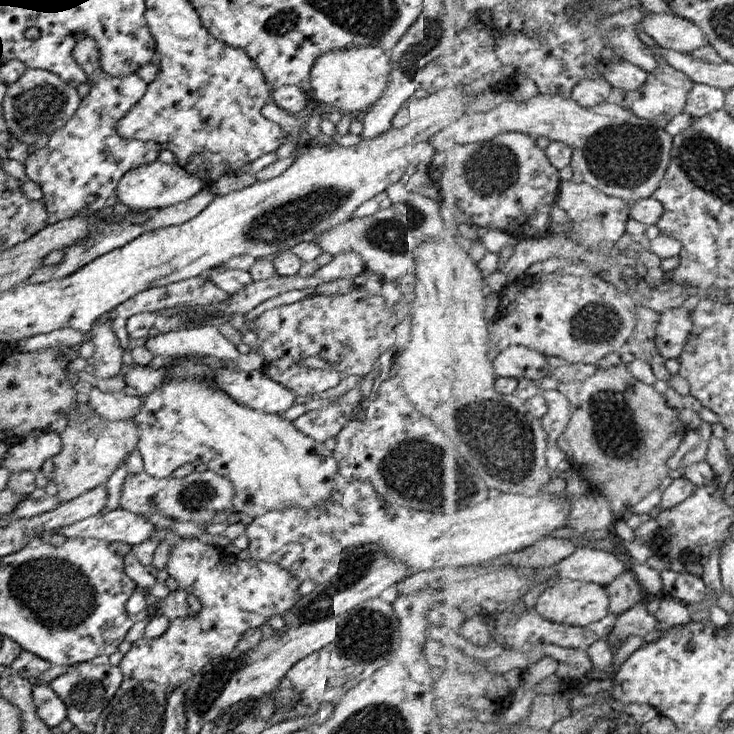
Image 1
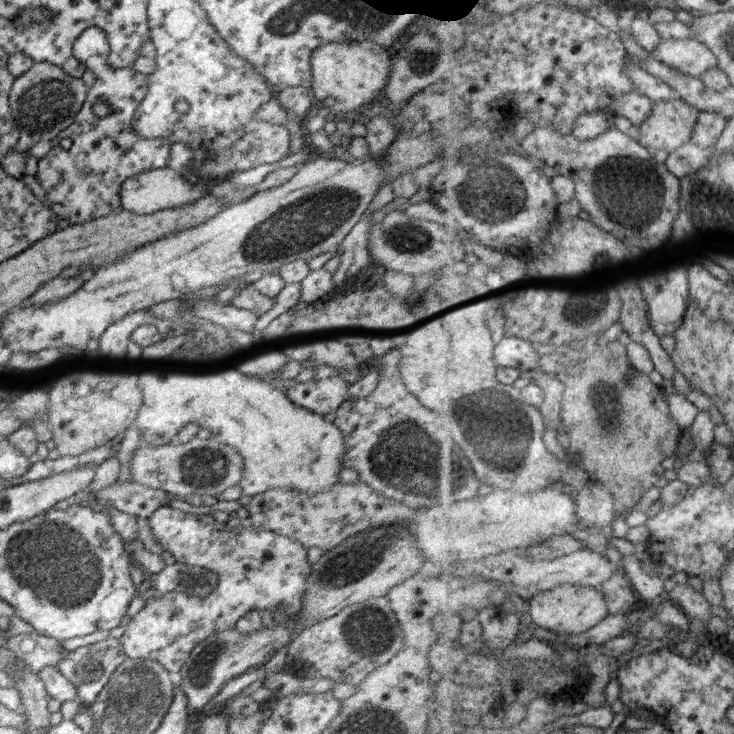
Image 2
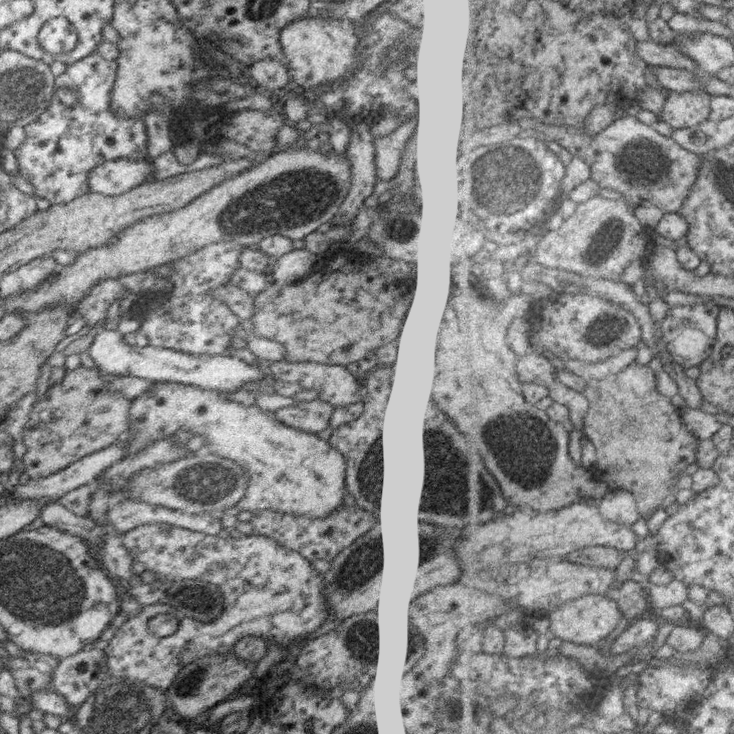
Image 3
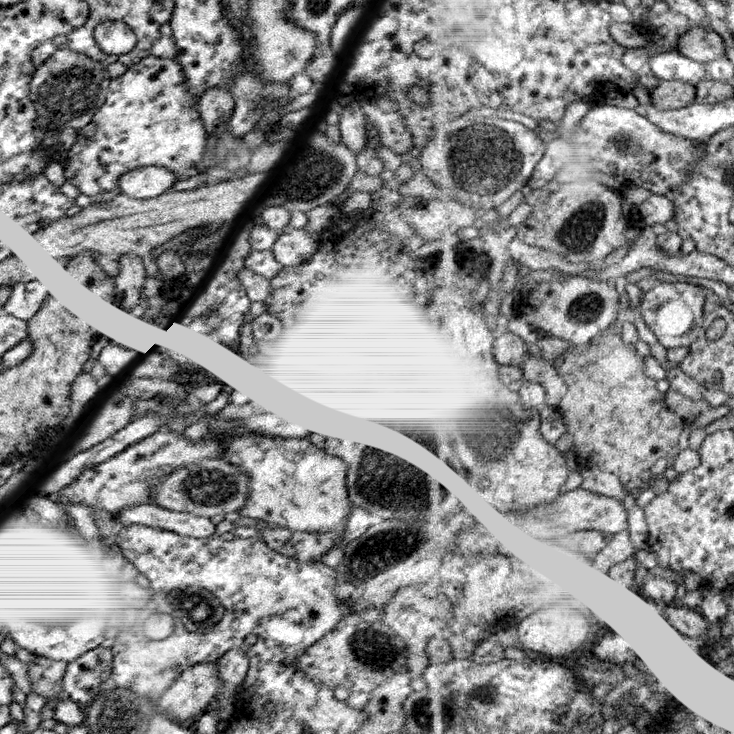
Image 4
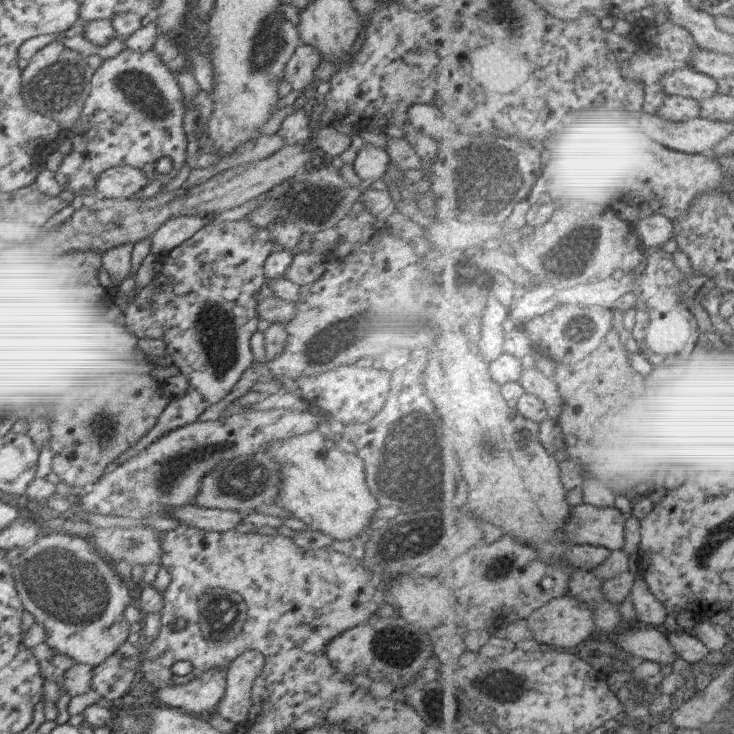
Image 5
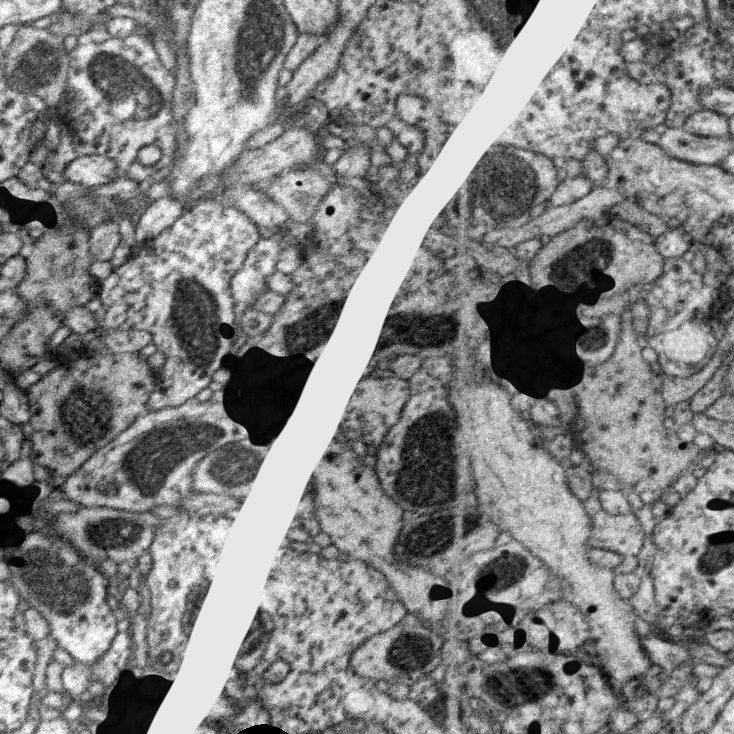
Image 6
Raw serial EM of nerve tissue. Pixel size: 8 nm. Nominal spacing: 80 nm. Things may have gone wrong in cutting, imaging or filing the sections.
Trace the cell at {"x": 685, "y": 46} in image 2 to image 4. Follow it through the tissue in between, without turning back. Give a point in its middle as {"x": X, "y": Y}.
{"x": 703, "y": 45}

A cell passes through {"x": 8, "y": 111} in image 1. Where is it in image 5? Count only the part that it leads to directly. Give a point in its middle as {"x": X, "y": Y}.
{"x": 55, "y": 83}

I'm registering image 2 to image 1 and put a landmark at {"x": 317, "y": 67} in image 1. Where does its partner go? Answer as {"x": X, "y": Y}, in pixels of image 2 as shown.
{"x": 320, "y": 70}

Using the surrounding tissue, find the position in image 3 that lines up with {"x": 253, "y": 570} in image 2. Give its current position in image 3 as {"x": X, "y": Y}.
{"x": 250, "y": 586}

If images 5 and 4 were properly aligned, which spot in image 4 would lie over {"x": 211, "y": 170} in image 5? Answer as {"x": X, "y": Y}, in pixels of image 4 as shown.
{"x": 237, "y": 175}

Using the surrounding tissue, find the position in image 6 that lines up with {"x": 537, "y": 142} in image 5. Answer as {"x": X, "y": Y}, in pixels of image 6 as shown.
{"x": 555, "y": 153}

